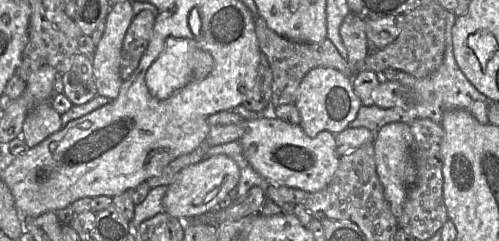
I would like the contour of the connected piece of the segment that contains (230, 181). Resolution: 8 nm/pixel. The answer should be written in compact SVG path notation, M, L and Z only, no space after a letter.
M213 155L180 170L168 186L163 211L177 219L193 219L218 209L228 193L237 187L239 168L226 155Z

